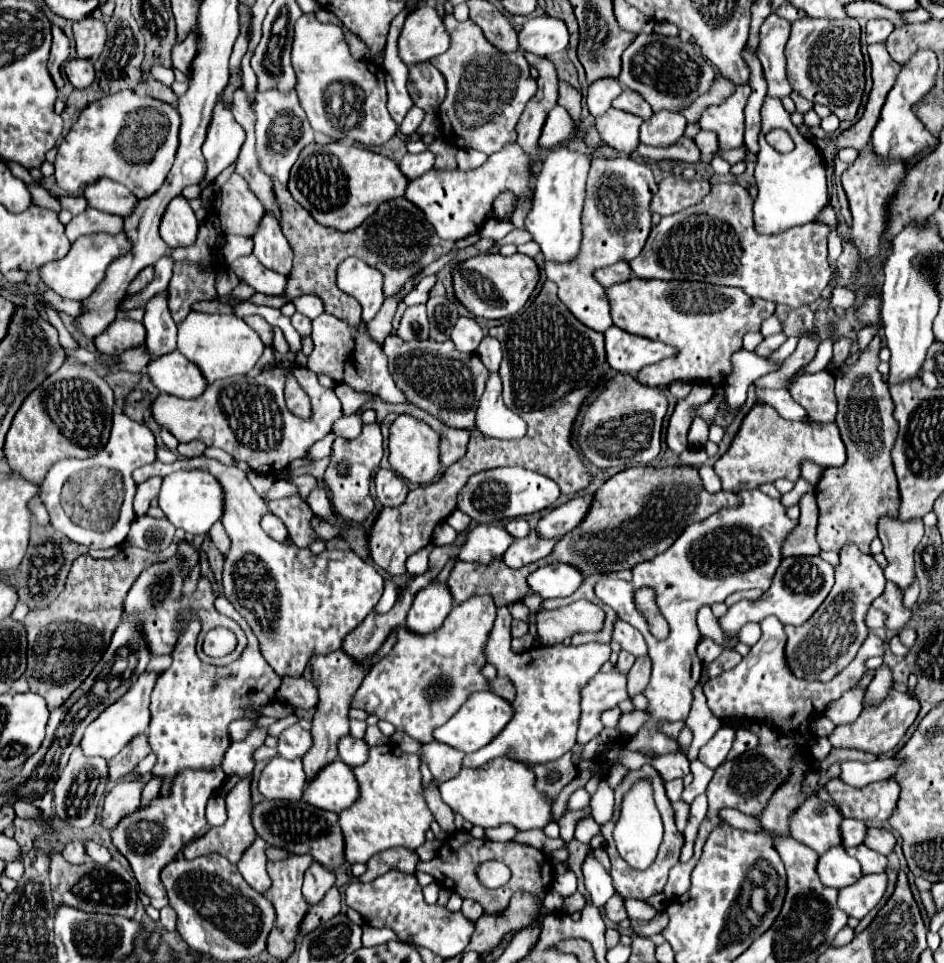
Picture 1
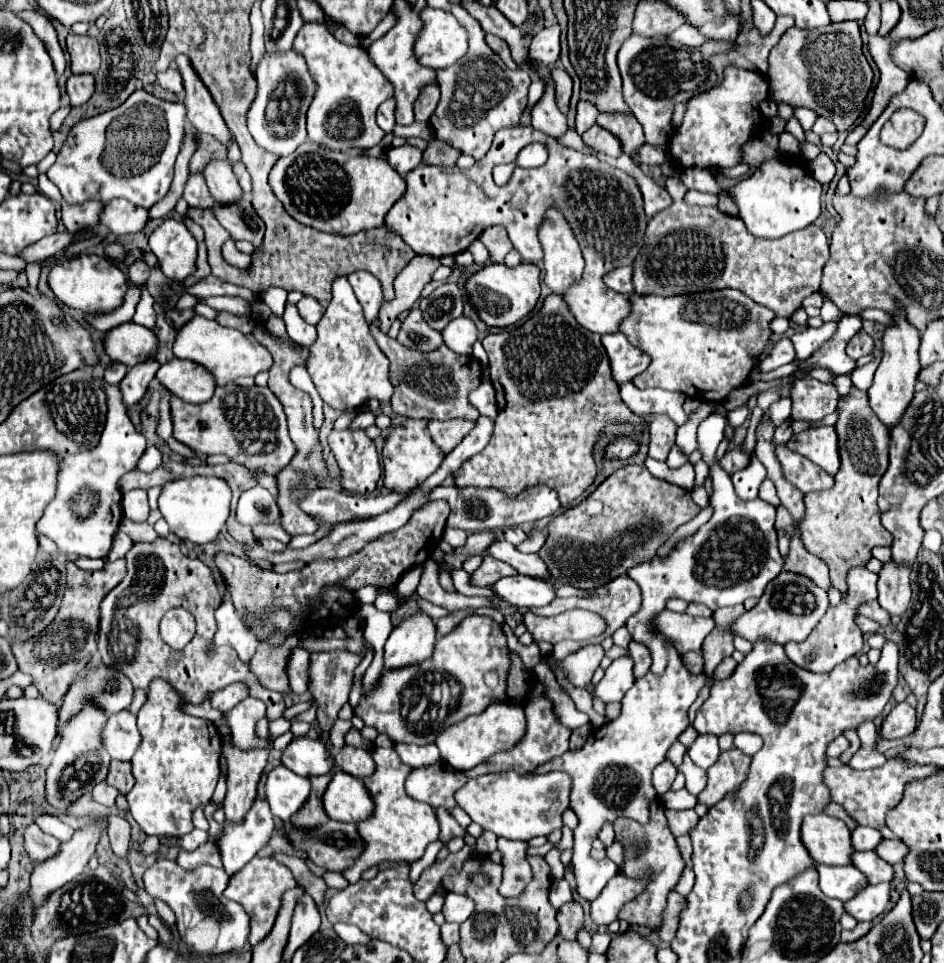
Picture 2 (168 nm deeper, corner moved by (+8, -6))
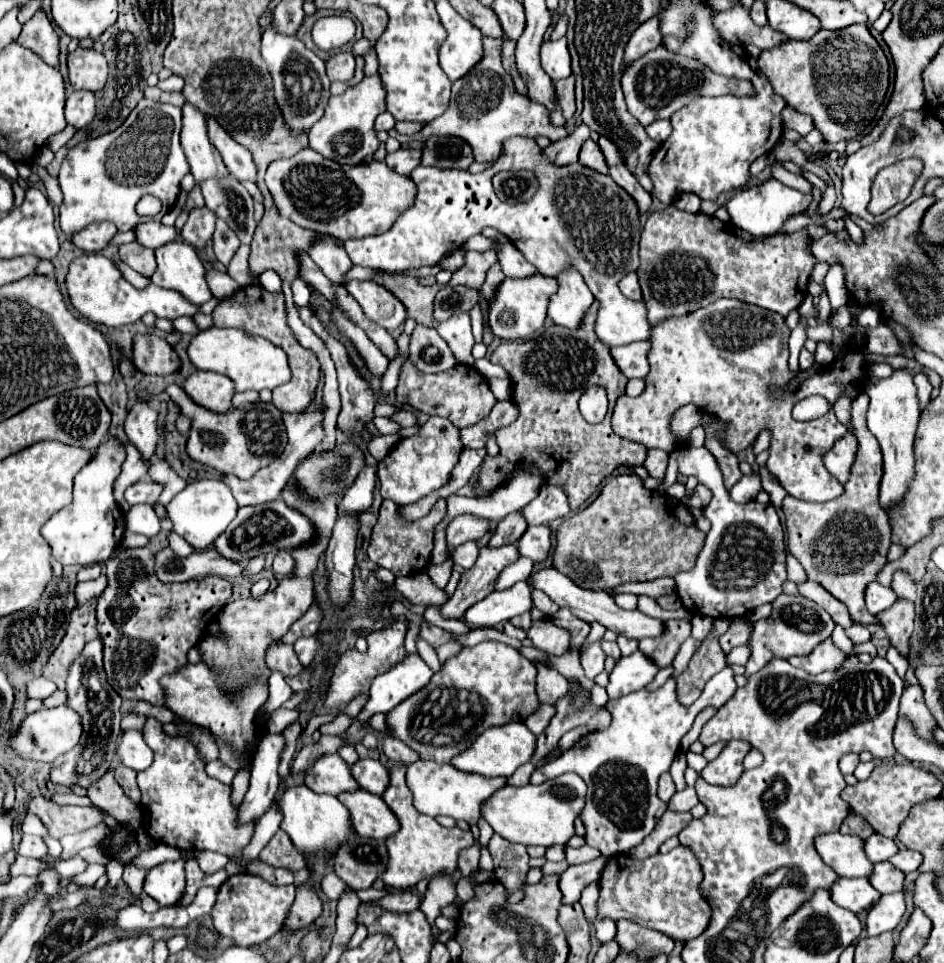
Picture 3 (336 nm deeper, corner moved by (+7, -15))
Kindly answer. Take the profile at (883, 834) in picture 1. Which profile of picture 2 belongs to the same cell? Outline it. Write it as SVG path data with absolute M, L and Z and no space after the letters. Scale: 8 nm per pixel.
M883 839L881 843L879 843L879 847L875 847L875 853L883 859L883 861L887 861L887 863L897 863L897 861L901 861L903 857L905 857L905 853L907 853L907 845L903 843L903 841L899 841L899 839Z

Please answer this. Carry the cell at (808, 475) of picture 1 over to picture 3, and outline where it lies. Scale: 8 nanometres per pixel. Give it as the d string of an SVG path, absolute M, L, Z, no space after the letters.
M720 298L712 304L708 304L706 308L700 308L696 312L686 314L686 316L668 318L666 322L652 328L652 336L650 336L652 350L648 354L650 372L646 376L646 390L638 397L628 397L624 394L616 400L614 416L612 416L614 432L626 440L644 444L648 450L660 448L660 450L671 453L677 448L677 439L670 430L672 414L676 408L692 402L702 412L716 416L724 424L718 438L720 438L722 446L734 454L752 446L762 430L770 430L772 438L770 438L770 456L768 456L766 468L774 476L778 476L782 488L788 494L792 494L800 500L808 500L808 502L826 502L826 500L838 498L844 492L844 486L840 482L836 482L830 476L830 472L824 468L822 456L824 456L824 452L828 452L828 448L832 448L832 442L842 438L848 430L846 430L846 426L842 426L838 422L832 408L822 418L816 418L810 422L796 422L796 420L792 420L792 414L790 414L792 406L798 400L812 396L812 394L824 394L830 404L834 404L844 392L848 398L856 398L856 394L862 388L862 380L864 380L864 372L866 372L864 370L866 356L868 354L890 356L890 354L902 352L900 340L896 338L894 330L886 324L884 316L880 316L880 324L874 330L863 328L858 325L856 320L863 307L849 303L846 306L852 316L851 326L864 333L866 344L860 348L848 350L842 357L834 360L827 369L816 370L813 376L808 376L806 380L800 382L796 392L788 392L788 382L792 378L796 378L796 374L792 374L788 368L788 336L790 336L790 330L784 322L784 316L770 312L770 310L764 310L764 308L758 308L758 306L752 306L752 304L744 304L740 300Z

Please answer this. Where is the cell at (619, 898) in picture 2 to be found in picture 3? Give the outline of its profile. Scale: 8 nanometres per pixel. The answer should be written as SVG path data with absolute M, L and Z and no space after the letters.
M682 844L668 854L654 854L648 860L632 860L628 854L616 854L608 858L608 864L598 880L598 912L604 918L626 918L644 928L658 930L672 940L688 942L704 932L712 916L708 900L700 892L700 880L700 862L694 852Z

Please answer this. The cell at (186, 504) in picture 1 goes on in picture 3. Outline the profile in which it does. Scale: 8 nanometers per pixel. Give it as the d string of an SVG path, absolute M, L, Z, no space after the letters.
M200 478L188 482L188 486L172 498L172 502L166 506L170 520L174 522L174 532L186 538L196 550L212 548L212 542L228 528L228 524L236 518L236 500L230 492L230 488L222 480L212 478Z

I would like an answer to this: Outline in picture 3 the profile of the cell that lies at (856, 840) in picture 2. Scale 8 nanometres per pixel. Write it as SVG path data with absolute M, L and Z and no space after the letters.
M872 834L868 840L866 840L866 856L870 862L886 862L890 860L896 852L898 852L898 846L894 840L886 838L886 836L880 836L880 834Z

